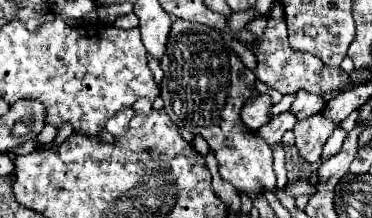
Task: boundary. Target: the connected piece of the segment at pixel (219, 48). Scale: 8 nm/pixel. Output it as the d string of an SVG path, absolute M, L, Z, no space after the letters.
M178 19L170 29L160 67L164 71L160 85L164 111L170 115L174 125L184 127L194 135L200 133L208 141L210 149L216 153L220 177L252 201L264 197L264 191L278 193L273 164L266 165L273 163L272 149L262 139L254 137L240 121L240 109L250 97L256 77L244 67L226 41L206 25Z

